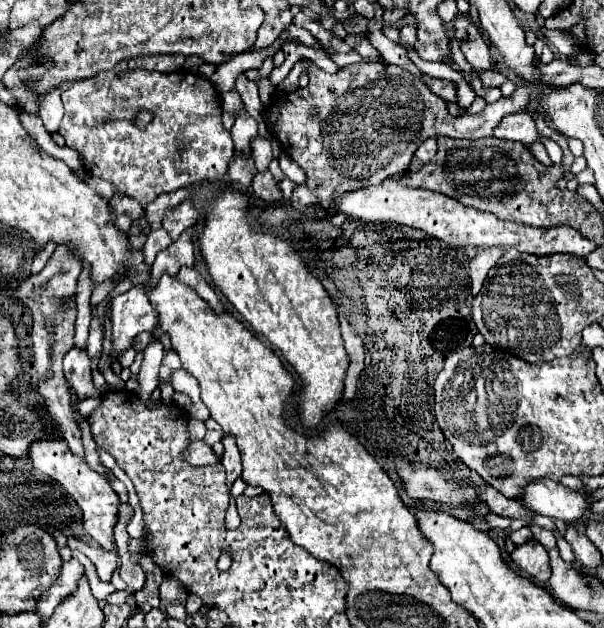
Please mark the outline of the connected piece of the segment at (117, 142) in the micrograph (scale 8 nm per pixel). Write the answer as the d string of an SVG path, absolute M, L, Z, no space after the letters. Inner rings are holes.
M130 70L122 76L116 76L114 72L100 72L100 76L90 80L72 82L72 86L62 92L62 102L66 114L58 126L58 132L66 138L66 146L82 154L88 174L114 182L120 192L136 198L142 208L168 190L186 188L202 180L222 180L228 172L228 162L234 156L232 136L222 126L222 108L216 88L208 78L192 72L160 74L148 70ZM144 108L154 112L154 120L148 124L148 128L140 130L134 124L134 116Z

